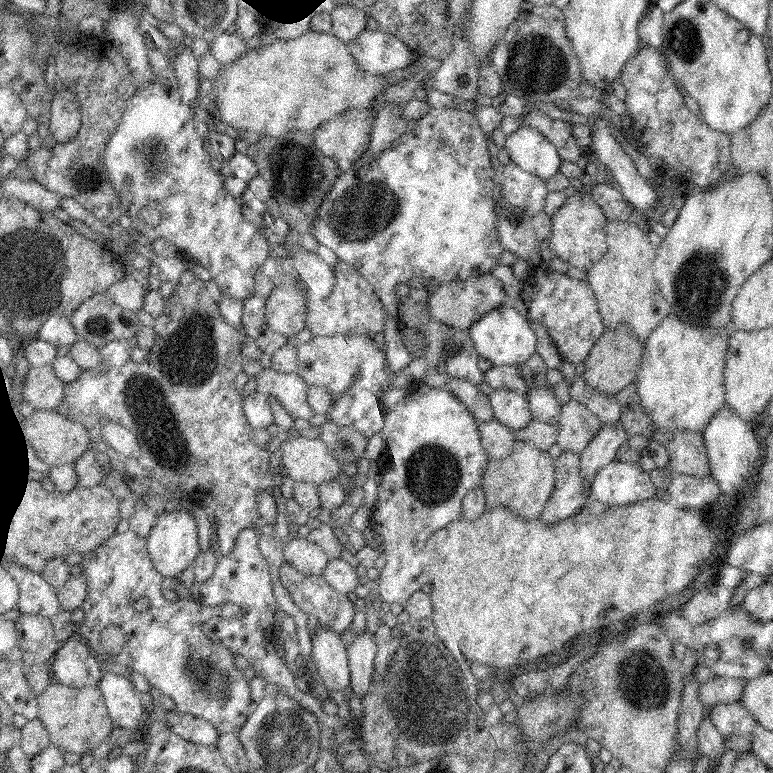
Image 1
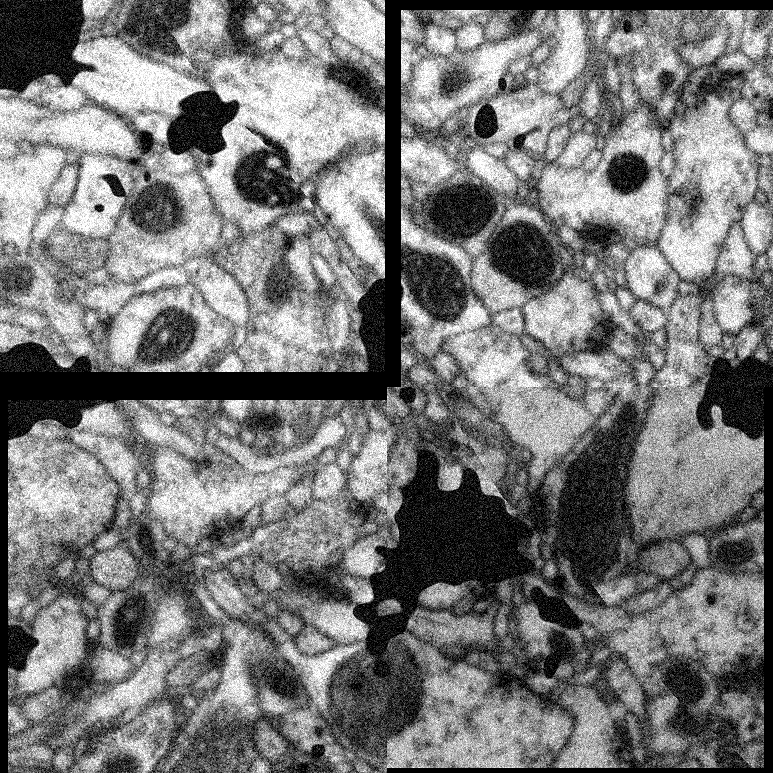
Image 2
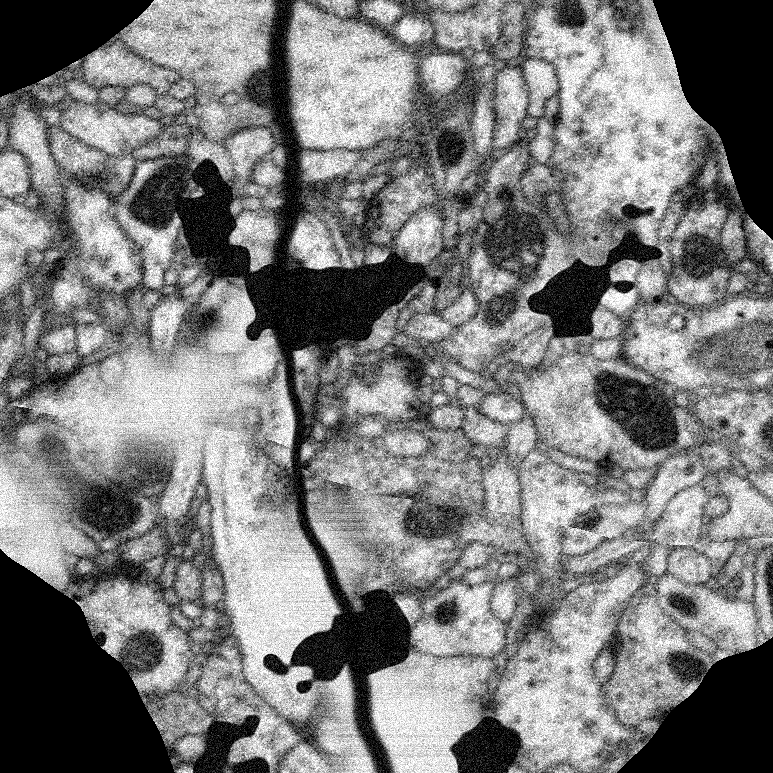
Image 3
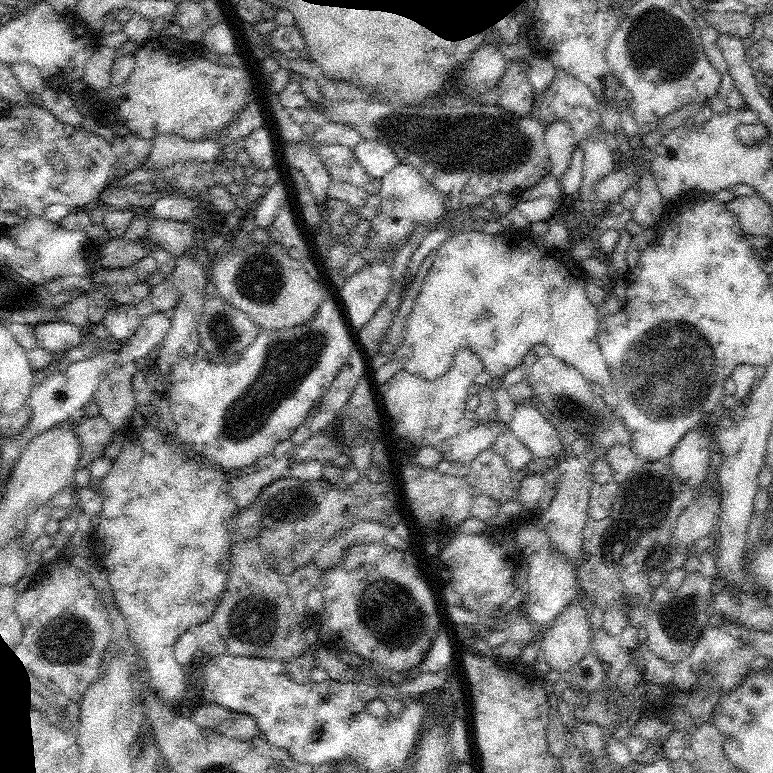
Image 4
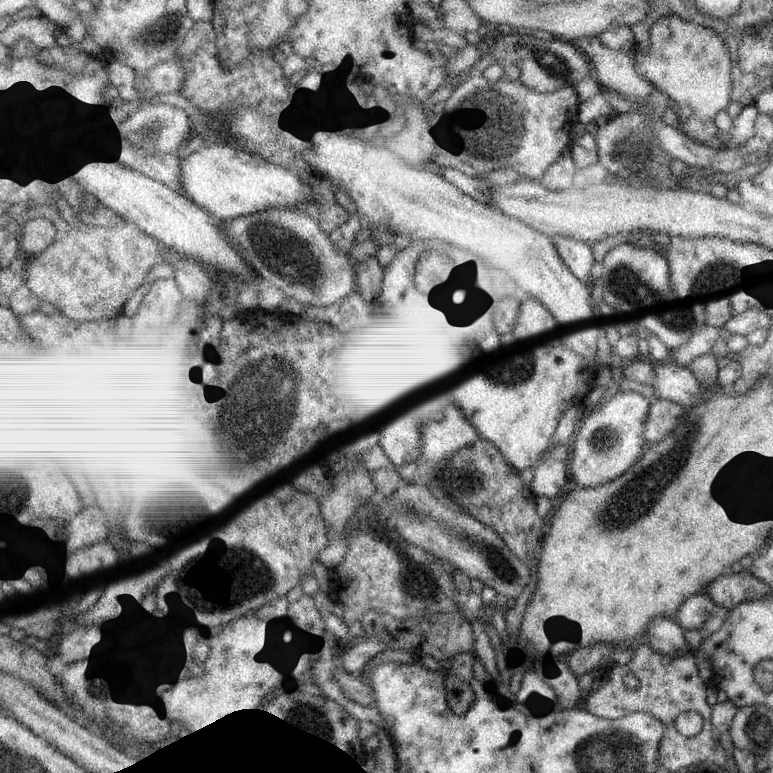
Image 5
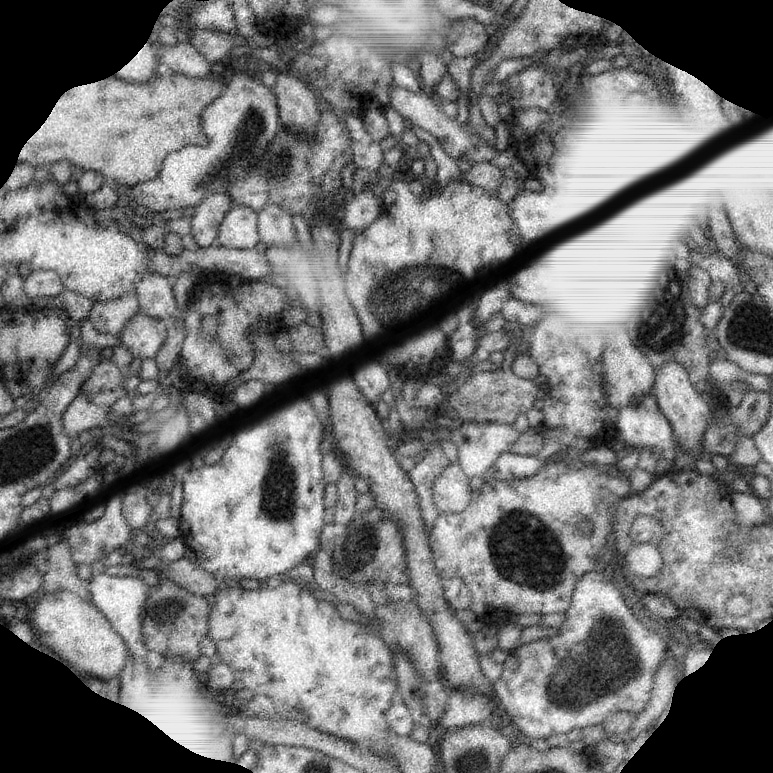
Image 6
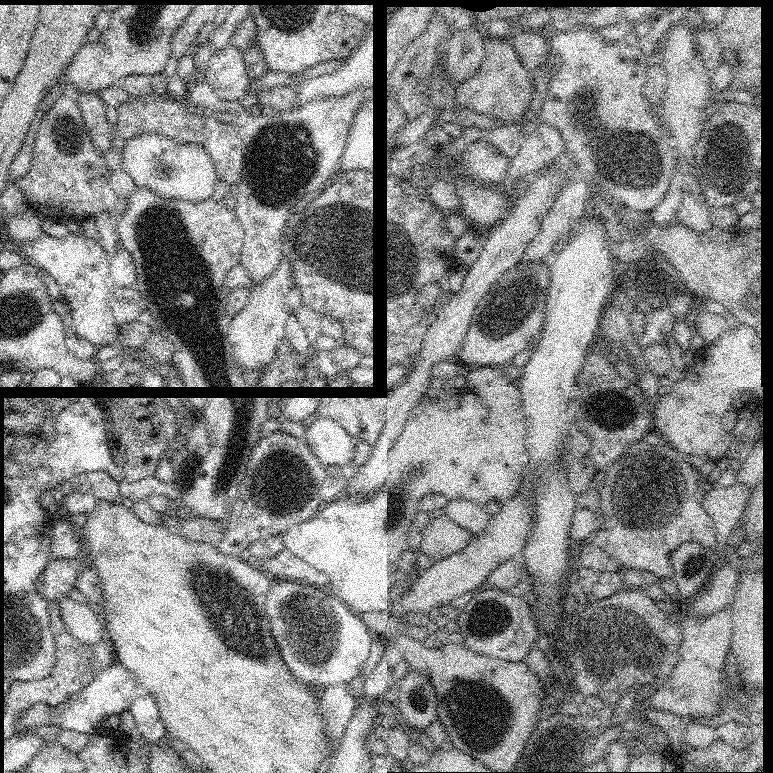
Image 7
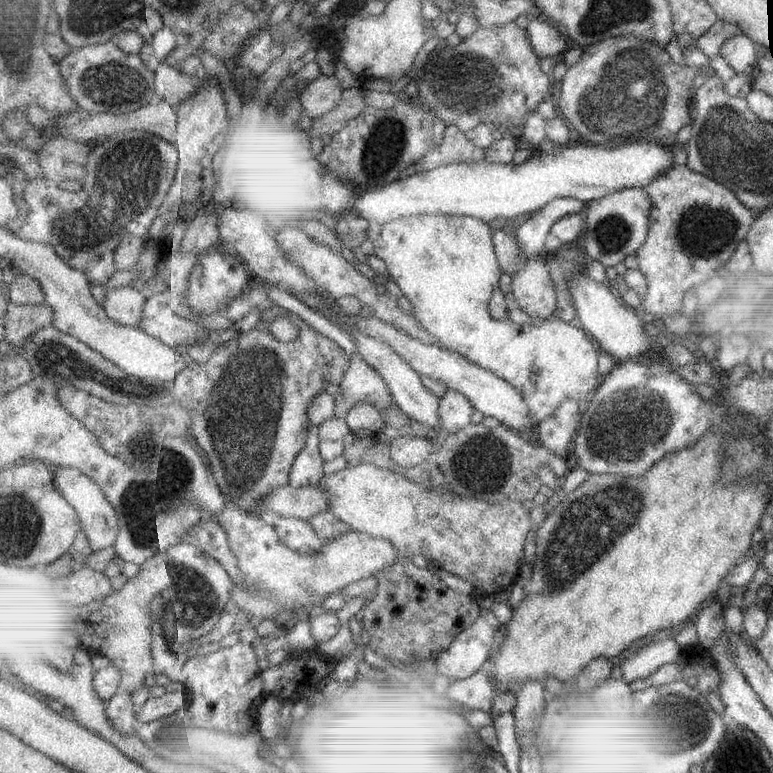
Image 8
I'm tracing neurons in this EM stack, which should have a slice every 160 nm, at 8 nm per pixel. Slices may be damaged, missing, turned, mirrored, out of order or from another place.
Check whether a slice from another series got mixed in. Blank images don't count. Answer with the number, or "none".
1

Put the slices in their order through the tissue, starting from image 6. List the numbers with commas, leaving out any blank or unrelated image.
6, 4, 2, 3, 5, 7, 8

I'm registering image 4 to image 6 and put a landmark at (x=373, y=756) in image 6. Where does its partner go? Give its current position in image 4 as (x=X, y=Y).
(x=134, y=655)

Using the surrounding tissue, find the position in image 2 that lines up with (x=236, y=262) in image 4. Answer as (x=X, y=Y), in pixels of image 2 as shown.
(x=529, y=232)

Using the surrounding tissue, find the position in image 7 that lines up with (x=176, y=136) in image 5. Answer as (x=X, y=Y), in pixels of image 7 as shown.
(x=633, y=184)

